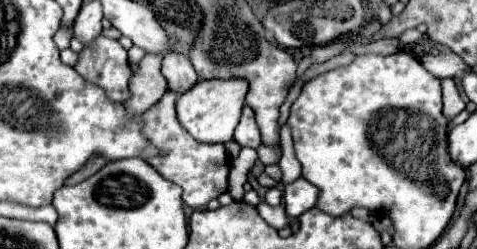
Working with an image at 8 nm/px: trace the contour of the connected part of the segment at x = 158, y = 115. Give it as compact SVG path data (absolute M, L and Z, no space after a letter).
M167 90L165 96L151 106L143 114L143 136L161 152L163 156L155 156L149 160L149 164L169 182L181 186L183 190L183 204L189 208L201 208L207 206L213 198L227 192L227 176L229 176L229 156L223 144L205 144L195 140L177 120L175 114L175 100L177 92Z

